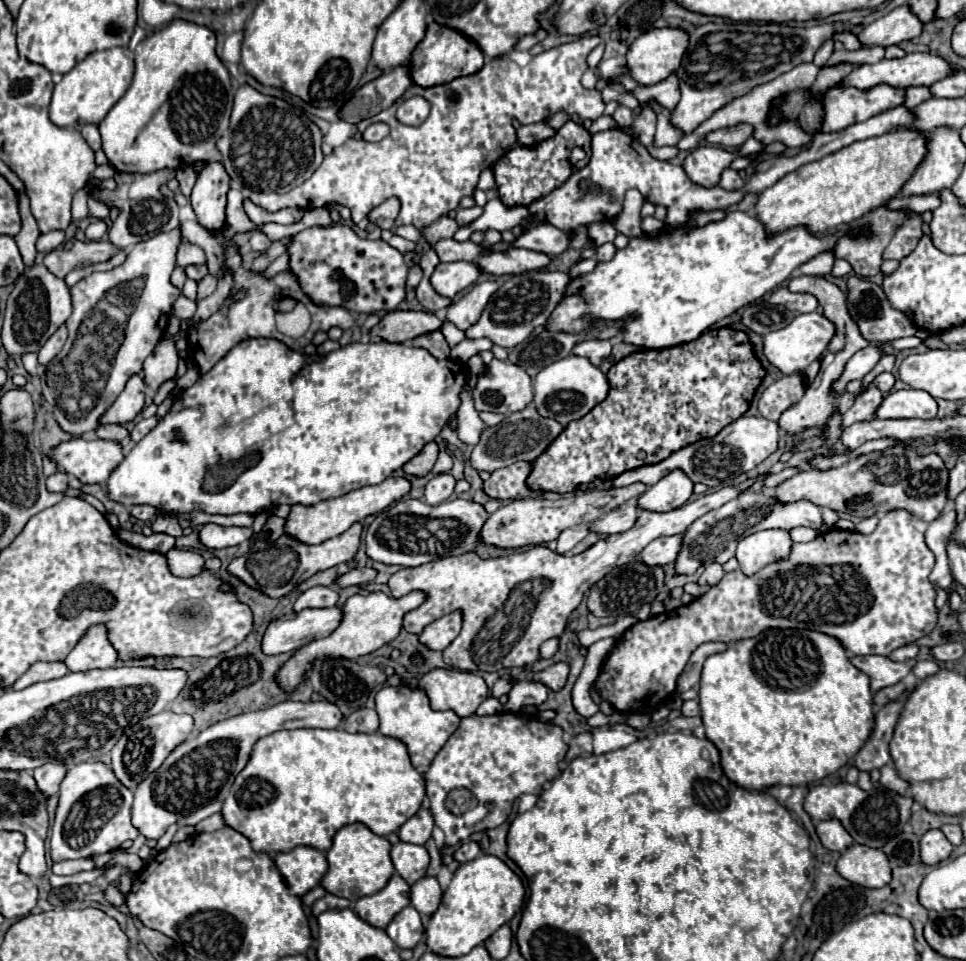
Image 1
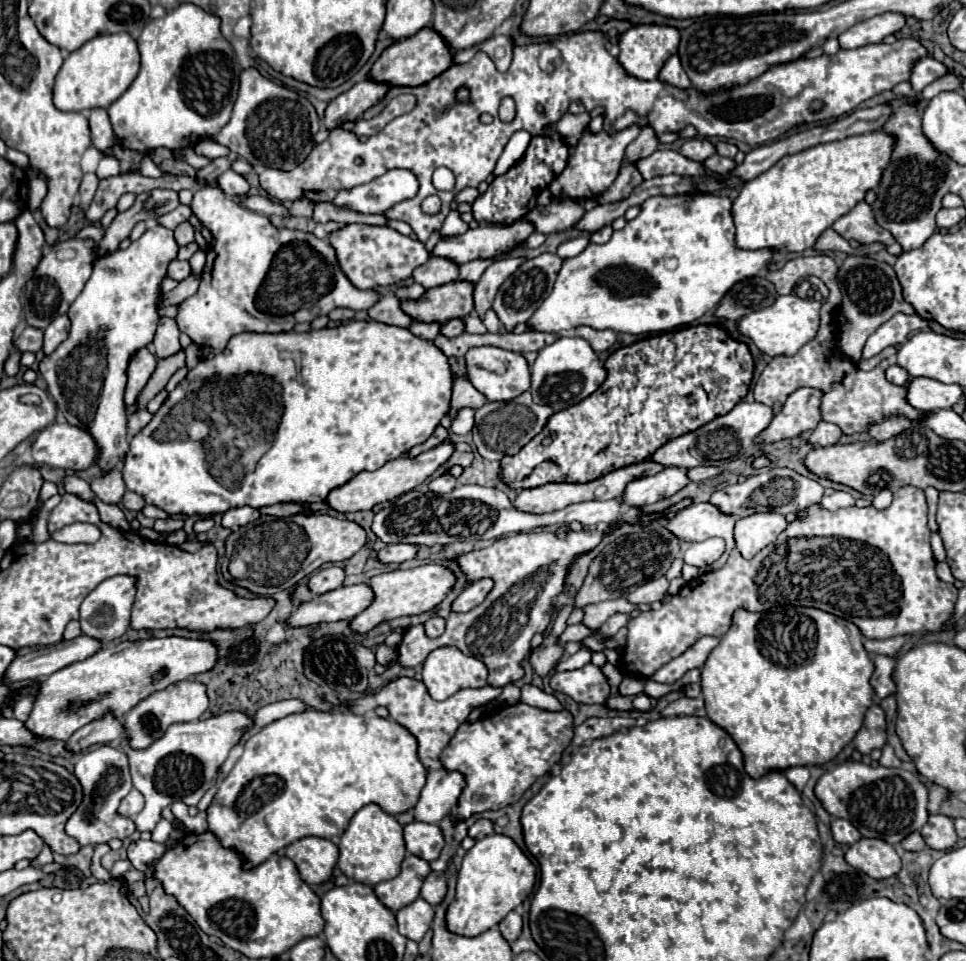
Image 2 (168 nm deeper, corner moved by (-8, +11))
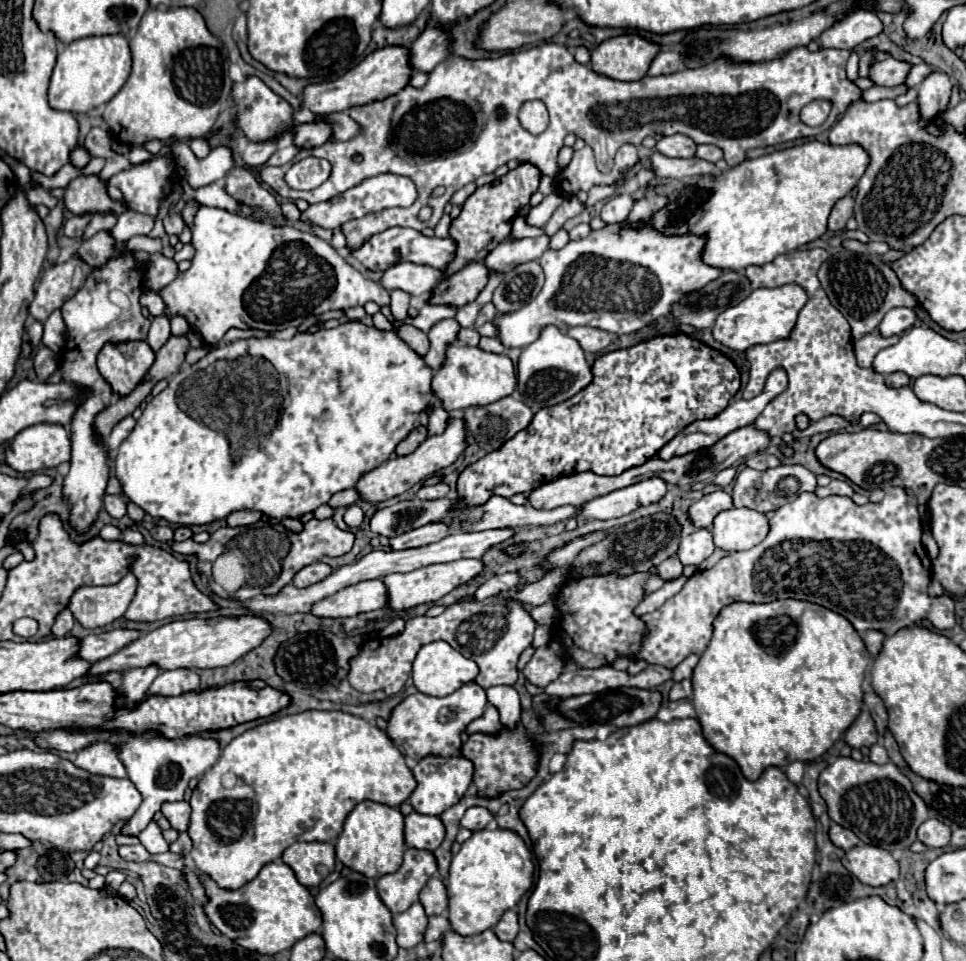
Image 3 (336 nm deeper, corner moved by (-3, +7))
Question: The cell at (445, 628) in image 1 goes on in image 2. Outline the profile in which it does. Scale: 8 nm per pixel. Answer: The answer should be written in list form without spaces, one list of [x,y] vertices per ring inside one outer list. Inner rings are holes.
[[[479,579],[475,583],[471,583],[453,603],[453,611],[457,613],[465,613],[471,611],[473,607],[477,607],[481,601],[485,601],[485,597],[489,595],[489,591],[493,589],[493,579]]]

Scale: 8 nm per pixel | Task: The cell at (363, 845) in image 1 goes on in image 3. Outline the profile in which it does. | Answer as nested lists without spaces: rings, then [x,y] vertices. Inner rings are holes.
[[[364,801],[354,807],[354,811],[344,821],[344,831],[336,841],[336,857],[352,871],[366,877],[382,877],[394,873],[406,851],[404,845],[404,817],[398,809],[380,805],[374,801]]]

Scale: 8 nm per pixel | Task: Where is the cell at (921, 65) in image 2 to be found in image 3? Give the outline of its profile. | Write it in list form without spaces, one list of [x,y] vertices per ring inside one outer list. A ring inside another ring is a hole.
[[[888,57],[880,63],[874,63],[870,67],[870,79],[876,83],[876,85],[886,85],[886,87],[896,87],[896,85],[902,85],[910,73],[912,65],[906,63],[906,61],[900,61],[900,59],[894,59],[894,57]]]

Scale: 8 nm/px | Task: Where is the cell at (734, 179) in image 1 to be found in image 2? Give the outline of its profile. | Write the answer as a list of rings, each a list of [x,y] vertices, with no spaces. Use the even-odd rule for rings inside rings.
[[[713,155],[713,157],[707,157],[703,161],[703,167],[707,171],[715,171],[715,173],[727,173],[729,169],[733,169],[735,161],[733,159],[727,159],[727,157],[721,157],[721,155]]]

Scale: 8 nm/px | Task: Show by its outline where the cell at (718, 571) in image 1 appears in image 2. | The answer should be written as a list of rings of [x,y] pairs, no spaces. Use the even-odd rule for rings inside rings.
[[[711,537],[699,543],[689,543],[687,551],[683,553],[683,561],[687,565],[695,565],[695,567],[707,567],[711,563],[715,563],[725,551],[725,541],[721,541],[721,537]]]

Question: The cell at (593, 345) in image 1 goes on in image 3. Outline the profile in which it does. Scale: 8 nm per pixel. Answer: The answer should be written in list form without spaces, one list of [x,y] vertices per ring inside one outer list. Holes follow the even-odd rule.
[[[572,327],[568,335],[574,337],[588,353],[600,353],[610,345],[610,335],[592,327]]]

